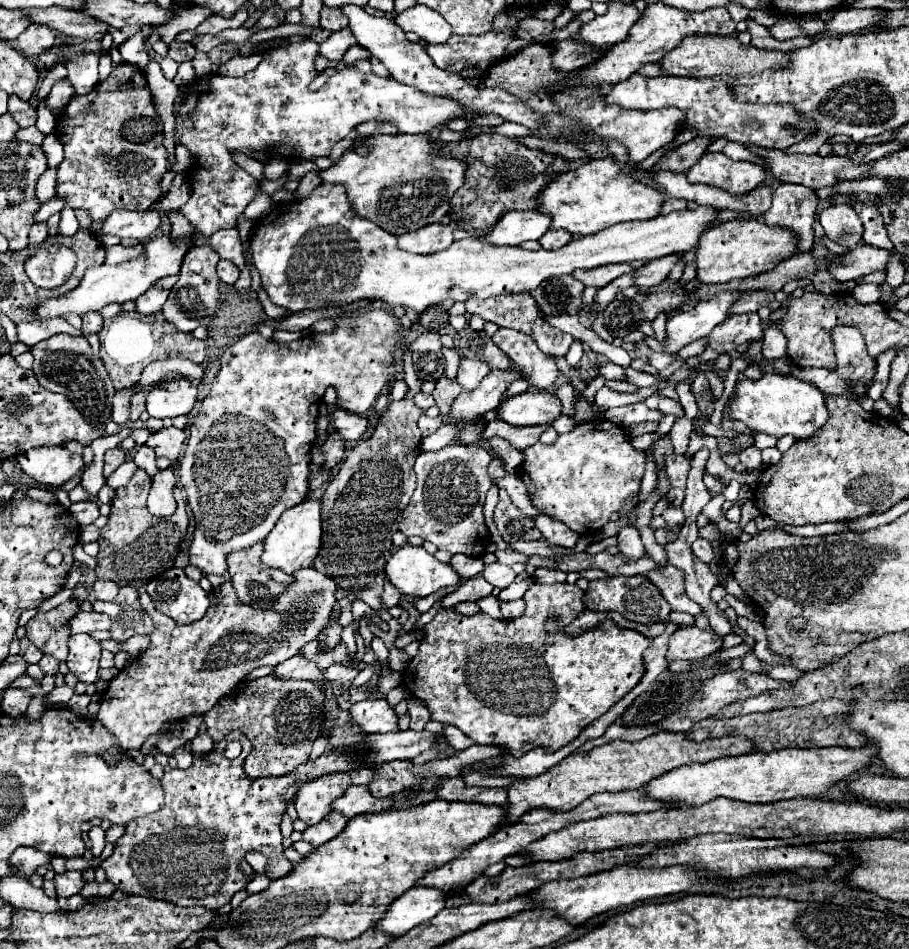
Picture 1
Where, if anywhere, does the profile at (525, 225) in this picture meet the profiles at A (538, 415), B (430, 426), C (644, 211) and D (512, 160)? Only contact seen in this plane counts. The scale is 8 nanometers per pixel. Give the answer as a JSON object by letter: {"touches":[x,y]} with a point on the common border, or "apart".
{"A":"apart","B":"apart","C":{"touches":[545,215]},"D":{"touches":[520,210]}}

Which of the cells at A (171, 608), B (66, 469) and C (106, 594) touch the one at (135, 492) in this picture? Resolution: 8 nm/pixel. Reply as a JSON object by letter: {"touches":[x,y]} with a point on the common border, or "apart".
{"A":{"touches":[158,575]},"B":"apart","C":{"touches":[109,579]}}

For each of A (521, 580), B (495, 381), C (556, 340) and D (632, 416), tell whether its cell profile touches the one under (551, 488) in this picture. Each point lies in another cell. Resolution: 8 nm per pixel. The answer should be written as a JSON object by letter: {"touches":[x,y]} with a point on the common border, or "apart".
{"A":"apart","B":"apart","C":"apart","D":{"touches":[613,423]}}

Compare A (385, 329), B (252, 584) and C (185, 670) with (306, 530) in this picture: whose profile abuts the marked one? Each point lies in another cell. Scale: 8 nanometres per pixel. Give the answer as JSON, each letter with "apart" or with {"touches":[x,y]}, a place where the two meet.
{"A":{"touches":[281,515]},"B":{"touches":[271,567]},"C":{"touches":[302,569]}}

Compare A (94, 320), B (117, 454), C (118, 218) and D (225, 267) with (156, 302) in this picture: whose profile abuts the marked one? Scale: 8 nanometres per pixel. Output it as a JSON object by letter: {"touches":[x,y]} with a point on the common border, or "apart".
{"A":"apart","B":"apart","C":"apart","D":"apart"}

